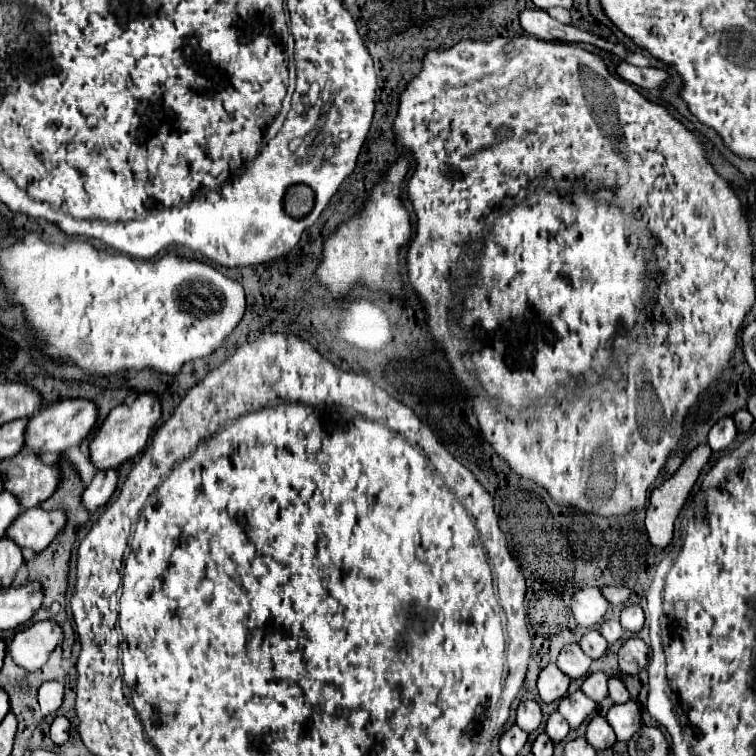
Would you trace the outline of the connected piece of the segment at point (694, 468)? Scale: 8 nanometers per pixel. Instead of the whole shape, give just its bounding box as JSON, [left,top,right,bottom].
[646,445,712,547]

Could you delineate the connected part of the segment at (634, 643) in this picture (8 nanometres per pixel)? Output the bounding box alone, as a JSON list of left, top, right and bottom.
[618,637,648,673]

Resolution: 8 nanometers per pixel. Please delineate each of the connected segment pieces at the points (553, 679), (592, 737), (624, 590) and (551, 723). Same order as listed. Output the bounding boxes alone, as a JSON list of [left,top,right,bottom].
[[538,663,570,703],[586,715,616,751],[602,587,632,605],[544,711,570,743]]

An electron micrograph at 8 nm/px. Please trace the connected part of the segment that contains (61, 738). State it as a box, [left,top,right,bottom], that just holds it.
[50,717,70,745]

